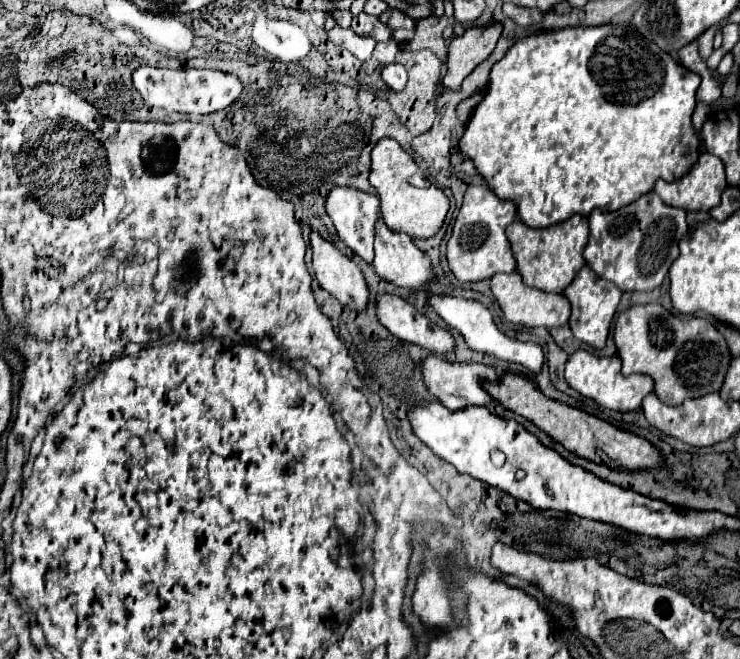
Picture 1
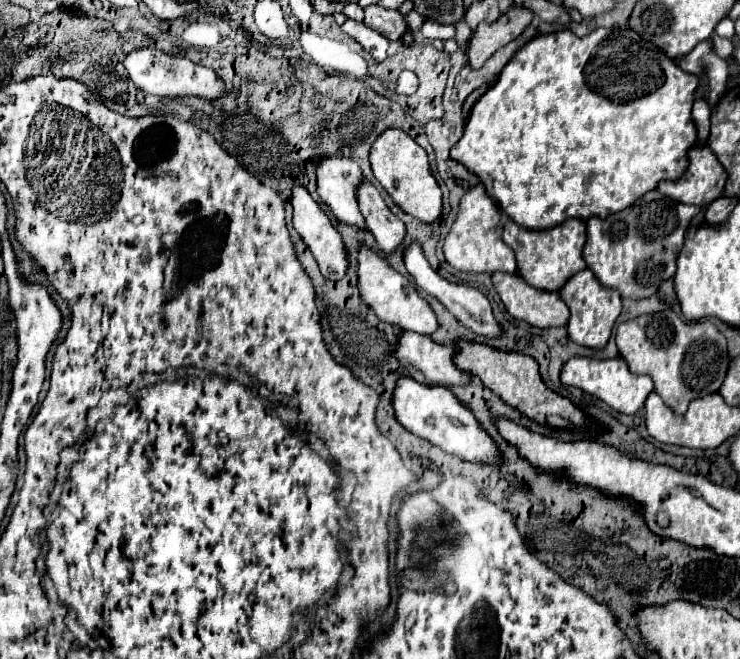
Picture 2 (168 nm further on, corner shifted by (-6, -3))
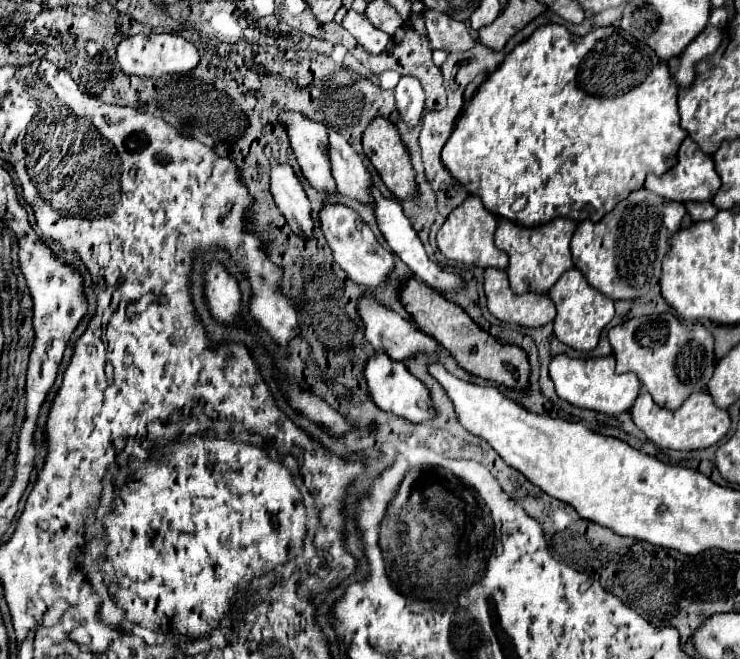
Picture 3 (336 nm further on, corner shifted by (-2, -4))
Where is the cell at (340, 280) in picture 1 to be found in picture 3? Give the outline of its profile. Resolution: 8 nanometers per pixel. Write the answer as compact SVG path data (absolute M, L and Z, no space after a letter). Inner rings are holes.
M289 165L271 169L271 195L293 233L301 239L315 239L315 221L311 217L309 199Z

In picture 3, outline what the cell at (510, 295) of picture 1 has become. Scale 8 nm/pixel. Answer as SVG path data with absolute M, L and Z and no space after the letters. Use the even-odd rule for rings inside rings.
M485 269L485 295L489 311L505 321L521 327L543 327L553 323L557 309L549 295L515 293L509 285L507 273L501 269Z

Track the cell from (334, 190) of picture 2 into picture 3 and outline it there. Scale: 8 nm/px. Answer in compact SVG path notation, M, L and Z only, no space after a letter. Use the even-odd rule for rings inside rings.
M281 113L279 121L287 125L291 147L303 177L319 193L337 193L329 161L329 131L325 125L305 119L299 113Z

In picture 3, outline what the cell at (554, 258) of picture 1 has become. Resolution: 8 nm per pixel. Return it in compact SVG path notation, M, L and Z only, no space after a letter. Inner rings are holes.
M501 219L497 225L497 233L495 233L495 245L499 249L503 249L505 253L509 253L509 267L507 267L507 275L511 281L511 287L517 293L525 293L525 283L529 287L531 293L547 293L555 281L569 269L573 269L573 259L571 259L571 237L575 233L575 223L571 219L555 219L547 225L541 227L523 227L523 225L515 225L507 219Z

